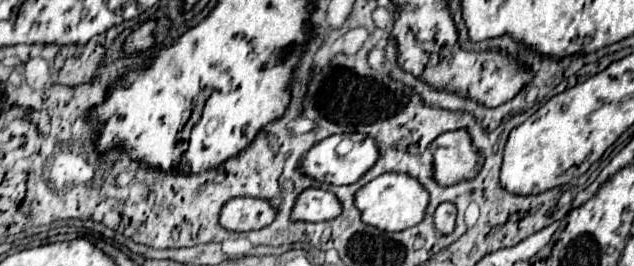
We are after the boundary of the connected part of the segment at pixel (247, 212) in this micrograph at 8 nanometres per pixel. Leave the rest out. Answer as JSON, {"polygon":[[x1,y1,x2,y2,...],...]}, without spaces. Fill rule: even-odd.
{"polygon":[[233,198,221,210,221,226,231,232,251,232,267,228,275,220,277,208,263,198]]}

